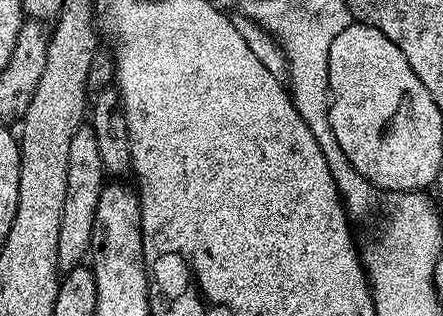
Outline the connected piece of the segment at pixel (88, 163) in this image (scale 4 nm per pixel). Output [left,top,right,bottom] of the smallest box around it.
[58,127,106,269]

